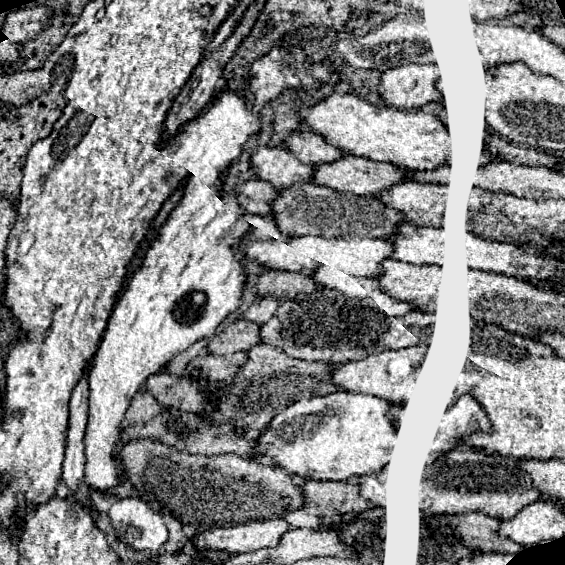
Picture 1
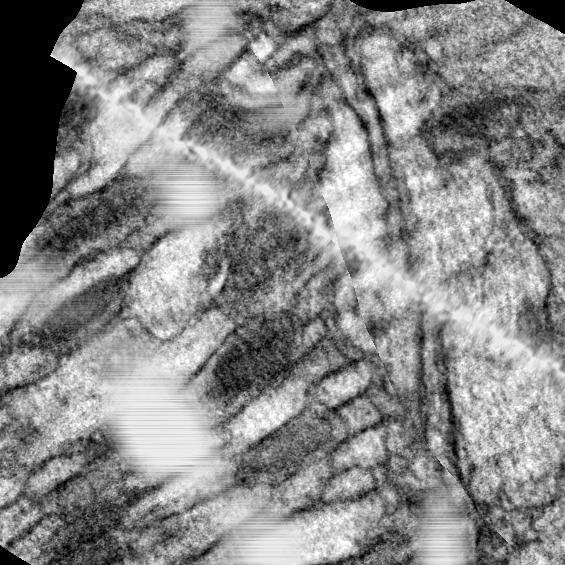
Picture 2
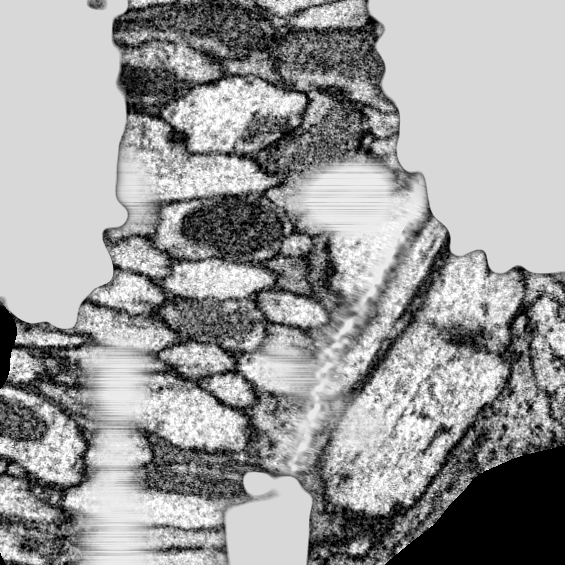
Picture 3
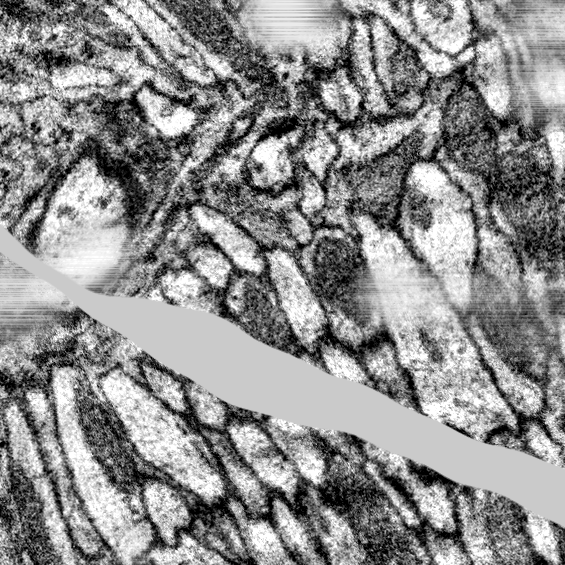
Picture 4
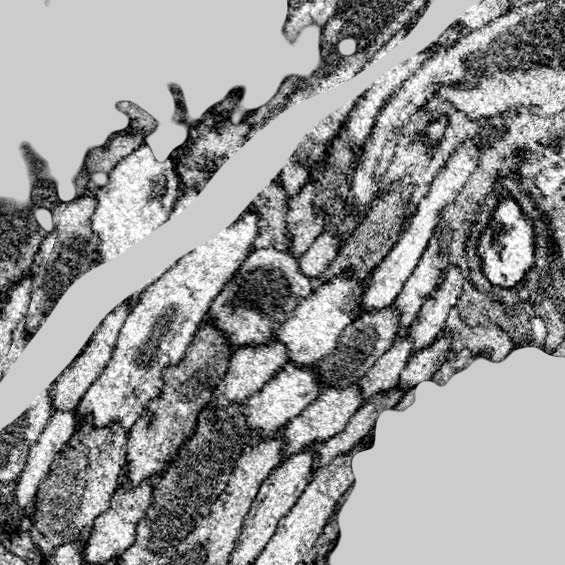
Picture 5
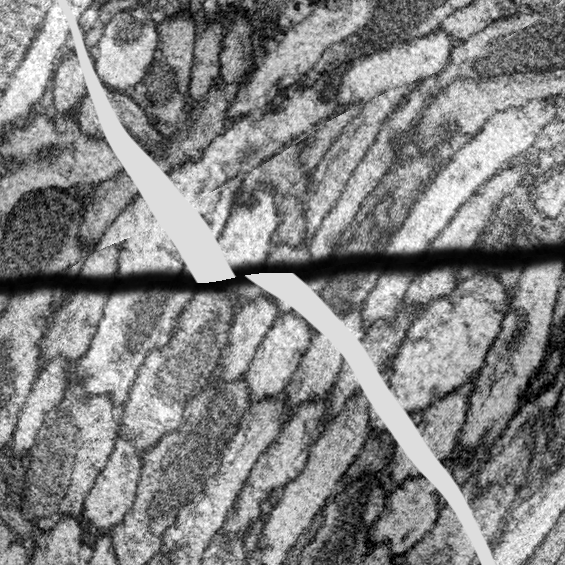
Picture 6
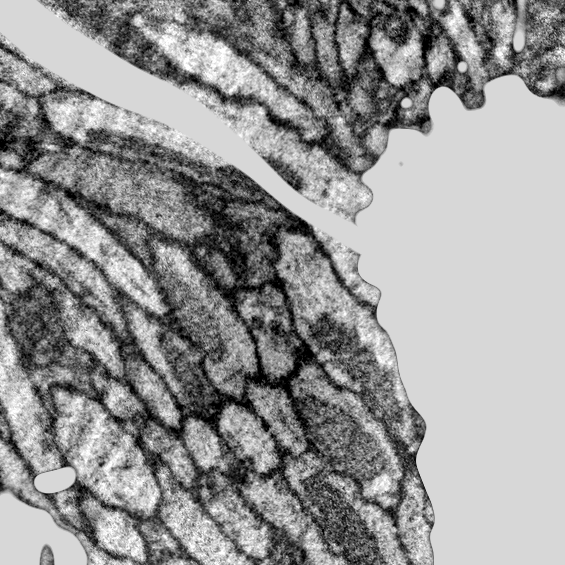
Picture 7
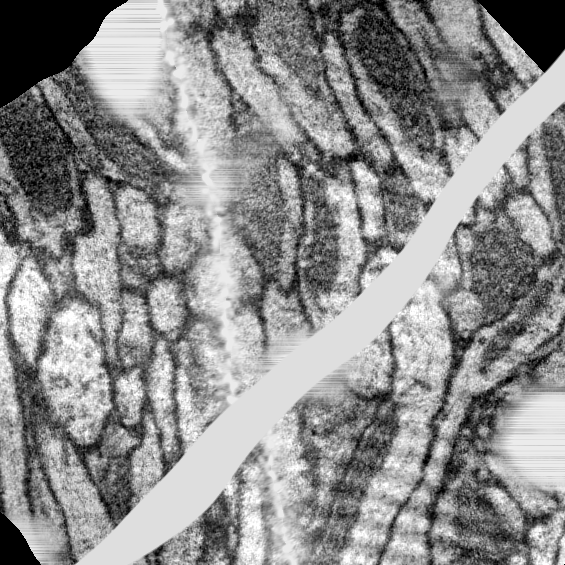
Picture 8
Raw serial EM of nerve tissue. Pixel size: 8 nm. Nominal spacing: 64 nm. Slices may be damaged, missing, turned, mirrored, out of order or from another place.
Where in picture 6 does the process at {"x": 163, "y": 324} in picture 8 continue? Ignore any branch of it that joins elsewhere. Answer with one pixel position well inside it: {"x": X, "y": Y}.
{"x": 323, "y": 362}

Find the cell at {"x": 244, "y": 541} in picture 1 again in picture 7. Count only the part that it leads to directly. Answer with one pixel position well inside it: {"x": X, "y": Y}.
{"x": 440, "y": 58}

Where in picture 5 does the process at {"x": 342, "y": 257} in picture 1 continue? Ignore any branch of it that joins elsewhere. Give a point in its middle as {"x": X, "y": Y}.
{"x": 315, "y": 329}

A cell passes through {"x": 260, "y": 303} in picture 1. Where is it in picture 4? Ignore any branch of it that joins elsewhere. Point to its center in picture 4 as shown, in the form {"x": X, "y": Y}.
{"x": 301, "y": 229}

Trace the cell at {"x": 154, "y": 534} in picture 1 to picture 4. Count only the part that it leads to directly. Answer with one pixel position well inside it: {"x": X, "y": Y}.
{"x": 442, "y": 19}

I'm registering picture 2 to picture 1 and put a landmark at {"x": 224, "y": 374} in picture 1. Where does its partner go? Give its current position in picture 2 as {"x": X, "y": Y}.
{"x": 292, "y": 267}

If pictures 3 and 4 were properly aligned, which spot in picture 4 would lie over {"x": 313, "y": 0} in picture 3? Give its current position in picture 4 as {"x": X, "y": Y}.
{"x": 521, "y": 116}

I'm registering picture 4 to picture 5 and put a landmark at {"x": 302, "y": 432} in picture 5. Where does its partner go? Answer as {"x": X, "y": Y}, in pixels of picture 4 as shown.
{"x": 270, "y": 456}

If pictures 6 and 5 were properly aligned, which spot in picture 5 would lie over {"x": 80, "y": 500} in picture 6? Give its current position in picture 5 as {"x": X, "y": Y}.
{"x": 93, "y": 512}

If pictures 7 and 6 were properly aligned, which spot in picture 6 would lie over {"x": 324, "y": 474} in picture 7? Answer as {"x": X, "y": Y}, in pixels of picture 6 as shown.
{"x": 214, "y": 390}

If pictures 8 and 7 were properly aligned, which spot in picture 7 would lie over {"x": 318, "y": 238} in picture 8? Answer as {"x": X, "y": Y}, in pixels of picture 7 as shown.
{"x": 343, "y": 352}

